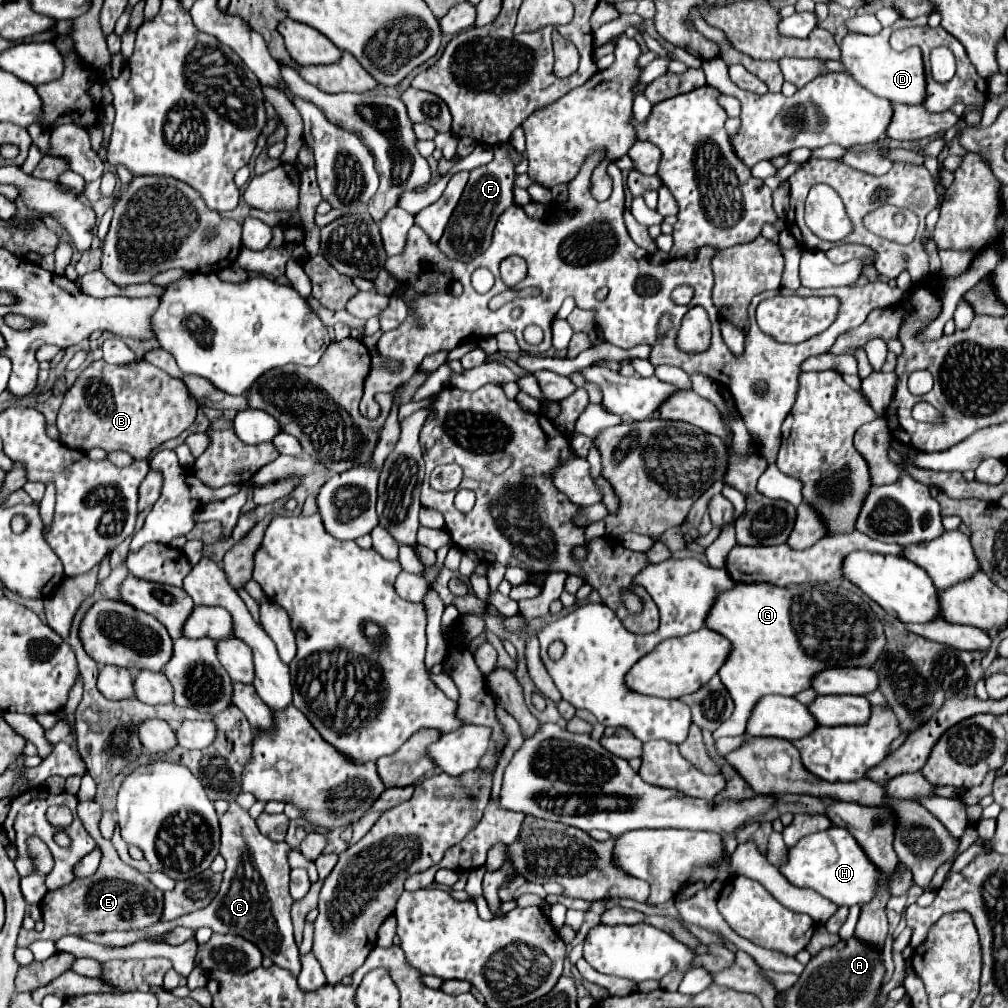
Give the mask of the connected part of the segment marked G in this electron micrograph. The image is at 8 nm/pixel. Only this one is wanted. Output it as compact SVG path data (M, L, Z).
M735 582L733 588L723 590L717 594L709 616L705 618L705 626L731 642L731 652L725 664L719 668L719 678L729 690L731 698L735 700L733 716L723 722L713 732L713 738L723 736L743 736L745 734L745 720L753 710L753 704L767 694L781 694L793 696L801 690L811 688L809 680L813 674L825 668L847 668L847 666L871 666L885 648L885 634L883 624L879 618L869 610L869 604L863 596L849 592L845 588L835 588L827 584L803 584L795 588L779 588L765 582Z

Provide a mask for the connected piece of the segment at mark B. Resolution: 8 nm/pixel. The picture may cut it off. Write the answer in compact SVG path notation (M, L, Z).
M97 360L89 364L67 390L57 414L57 428L69 448L125 450L135 460L141 460L149 458L163 442L187 430L195 414L197 404L189 400L185 384L165 376L159 368L145 364L145 360L141 360L141 364L125 364L125 368L113 368L105 364L105 360Z

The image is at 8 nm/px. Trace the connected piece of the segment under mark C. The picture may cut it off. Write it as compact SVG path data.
M231 802L229 810L219 818L221 822L221 848L219 854L227 862L227 870L223 874L221 890L217 892L215 900L193 914L185 914L177 920L169 922L157 922L143 930L131 930L131 932L99 932L99 934L85 934L83 938L107 948L125 948L141 940L151 940L153 936L161 936L171 932L177 926L199 930L203 926L211 928L217 934L237 934L249 942L253 942L263 956L271 958L273 964L279 968L291 970L295 976L301 968L299 964L299 948L293 940L293 926L291 926L291 904L293 898L289 894L289 864L287 864L287 852L289 846L285 842L273 842L265 838L255 820L249 816L245 808L241 808L237 802Z

